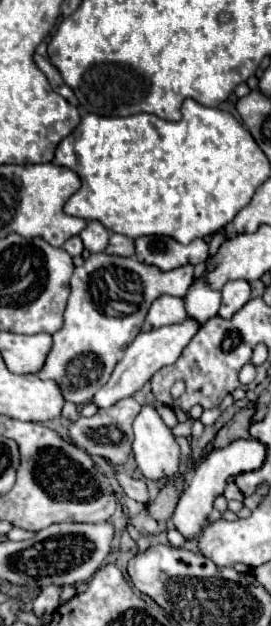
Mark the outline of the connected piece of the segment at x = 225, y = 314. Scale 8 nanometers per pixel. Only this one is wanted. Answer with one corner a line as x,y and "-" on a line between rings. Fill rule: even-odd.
229,281
221,289
223,301
219,309
219,317
231,319
249,299
251,299
251,287
247,281

